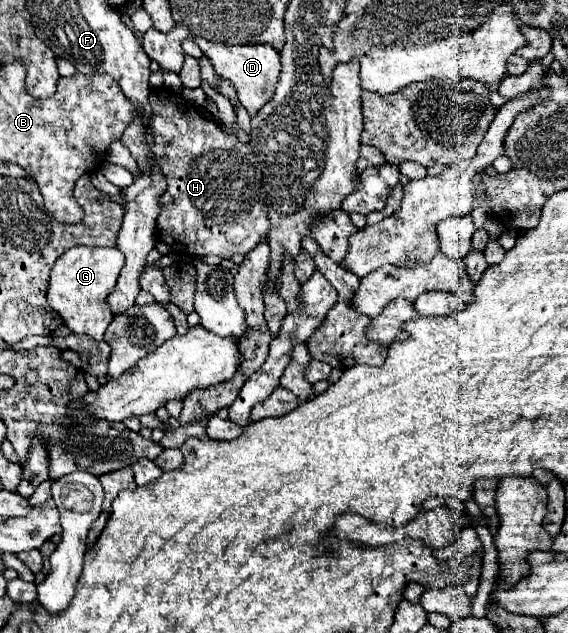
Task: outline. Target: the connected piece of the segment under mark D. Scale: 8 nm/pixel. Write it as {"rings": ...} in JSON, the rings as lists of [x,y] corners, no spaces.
{"rings":[[[195,38],[199,48],[207,58],[211,58],[213,68],[219,76],[233,82],[237,96],[243,104],[243,108],[249,112],[249,116],[255,116],[263,104],[267,104],[273,98],[275,84],[279,78],[281,62],[279,52],[271,44],[249,44],[249,46],[231,46],[231,44],[219,44],[205,38]]]}

